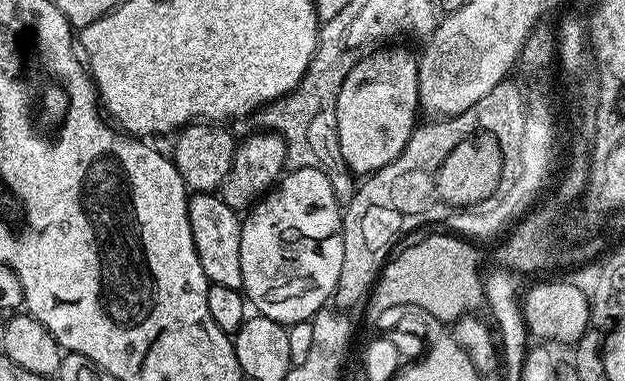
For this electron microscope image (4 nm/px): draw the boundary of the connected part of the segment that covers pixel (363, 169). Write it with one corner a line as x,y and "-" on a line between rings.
397,45
382,46
358,58
339,89
339,153
341,161
357,177
371,175
395,161
419,123
418,56
405,47
393,46

